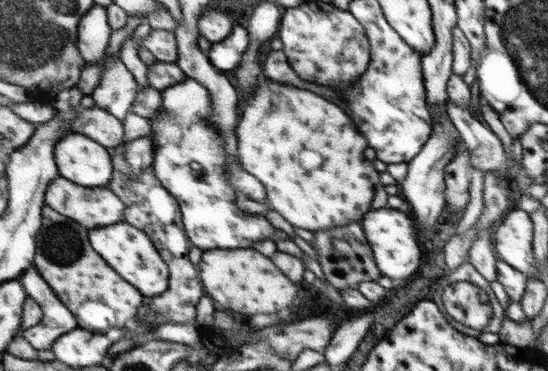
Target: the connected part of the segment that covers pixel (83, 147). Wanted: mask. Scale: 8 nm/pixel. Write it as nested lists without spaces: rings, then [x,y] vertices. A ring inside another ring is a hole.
[[[71,132],[55,148],[61,176],[91,188],[107,187],[113,180],[113,158],[107,147],[95,139]]]

